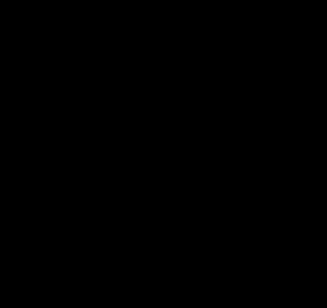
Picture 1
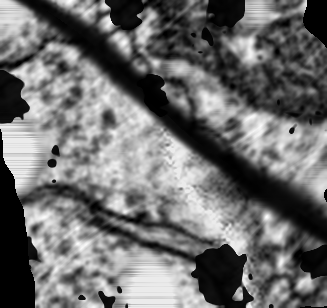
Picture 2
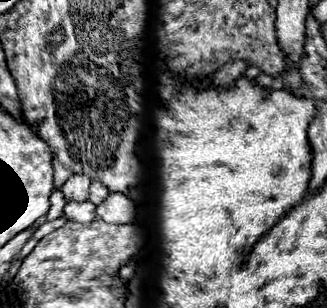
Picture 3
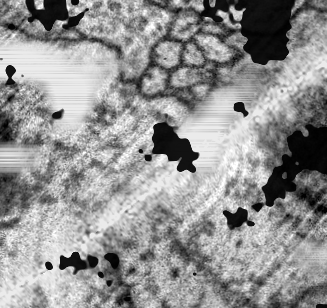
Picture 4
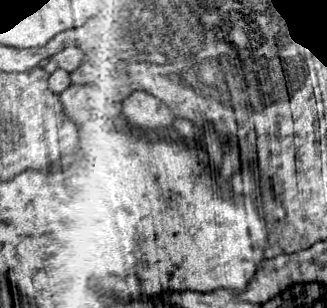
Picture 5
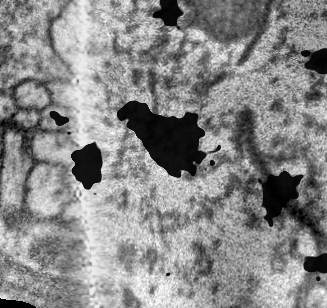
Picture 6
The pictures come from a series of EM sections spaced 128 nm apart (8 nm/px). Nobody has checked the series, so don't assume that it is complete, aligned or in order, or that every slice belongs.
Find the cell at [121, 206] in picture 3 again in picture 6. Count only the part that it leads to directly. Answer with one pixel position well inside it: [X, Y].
[32, 93]

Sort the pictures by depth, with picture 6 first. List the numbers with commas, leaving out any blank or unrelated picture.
6, 4, 3, 5, 2

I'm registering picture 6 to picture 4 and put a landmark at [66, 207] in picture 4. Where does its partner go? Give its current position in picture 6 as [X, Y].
[214, 95]

